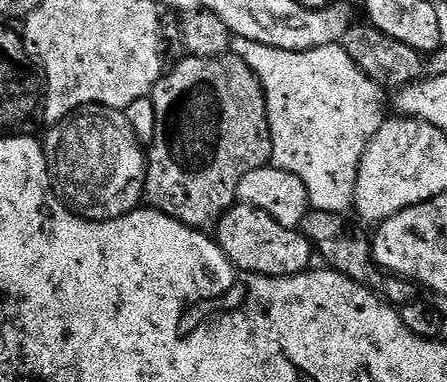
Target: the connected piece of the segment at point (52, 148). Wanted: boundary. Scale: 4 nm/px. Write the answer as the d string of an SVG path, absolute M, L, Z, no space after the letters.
M84 106L80 110L69 114L60 123L51 125L50 131L44 137L44 149L46 151L46 163L48 164L48 180L50 181L50 189L58 198L66 209L71 210L73 214L78 214L81 218L87 218L89 222L103 222L104 220L112 220L124 216L128 212L139 209L140 203L144 198L146 188L146 160L147 155L138 147L138 142L134 139L134 134L130 131L130 126L125 122L123 115L117 110L108 110L105 106Z

